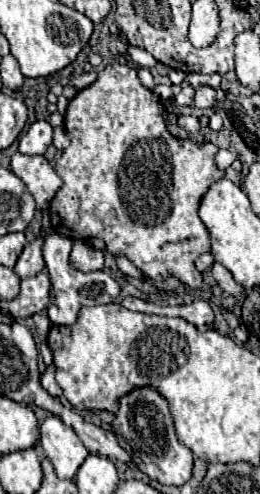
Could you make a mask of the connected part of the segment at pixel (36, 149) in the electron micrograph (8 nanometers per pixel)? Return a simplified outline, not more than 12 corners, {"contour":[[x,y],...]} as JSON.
{"contour":[[37,120],[19,140],[19,152],[45,154],[53,128]]}

